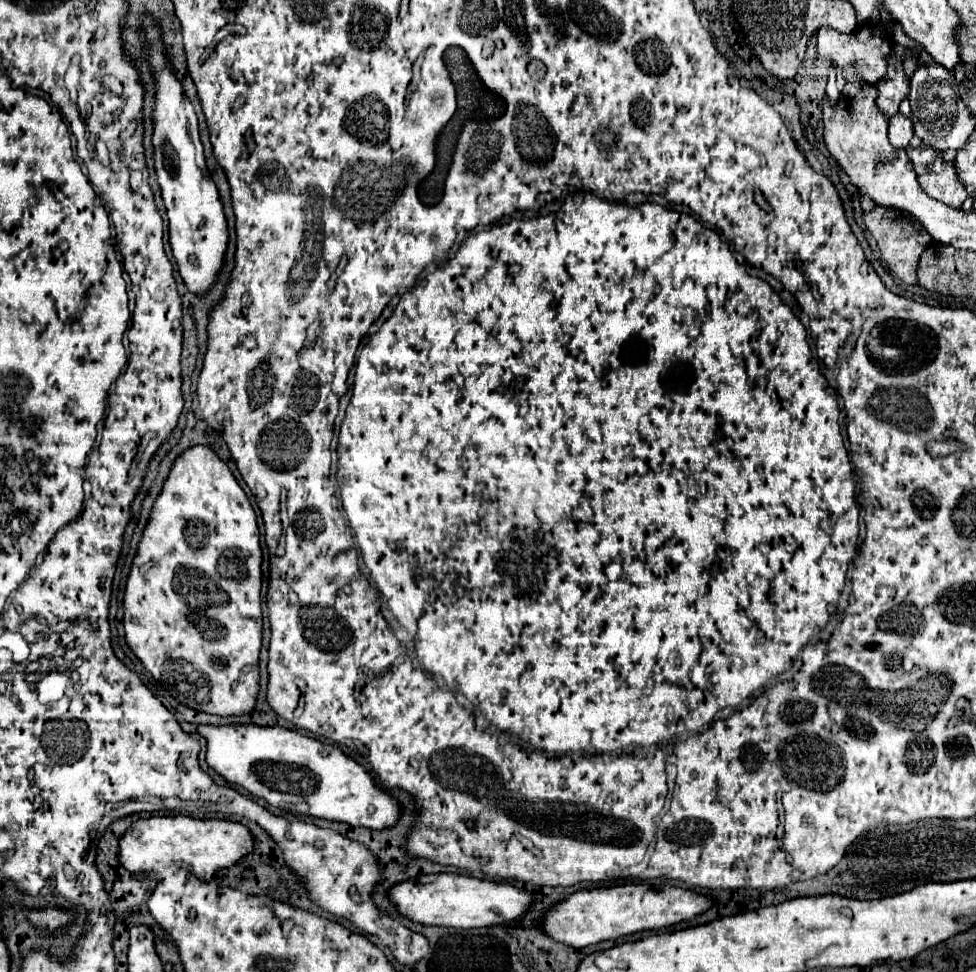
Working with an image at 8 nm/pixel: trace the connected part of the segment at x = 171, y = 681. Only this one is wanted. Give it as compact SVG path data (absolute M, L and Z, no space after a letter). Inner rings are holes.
M191 445L185 449L171 465L171 471L167 479L163 481L163 489L159 497L155 499L155 505L151 509L149 521L141 533L137 553L131 563L129 579L125 585L125 595L123 595L123 627L125 627L125 641L131 647L131 651L141 659L145 669L169 691L169 693L183 693L187 699L185 703L193 701L189 705L191 709L213 713L213 715L241 715L241 713L251 713L255 705L255 697L259 691L259 649L261 649L261 547L259 547L259 529L257 529L257 517L255 511L245 495L245 491L239 487L237 479L233 477L231 469L217 457L213 449L207 445ZM237 549L243 553L243 571L239 577L225 577L219 573L219 559L225 551Z

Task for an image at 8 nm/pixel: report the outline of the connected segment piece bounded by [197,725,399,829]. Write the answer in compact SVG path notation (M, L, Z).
M197 725L197 731L207 739L207 765L225 781L241 785L269 805L305 801L311 817L369 829L391 827L399 817L397 801L381 791L371 775L335 745L279 725Z

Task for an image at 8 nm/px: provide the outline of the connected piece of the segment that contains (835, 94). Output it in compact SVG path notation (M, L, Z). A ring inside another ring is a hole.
M833 65L829 69L829 81L826 85L827 97L831 97L831 103L835 103L839 99L839 89L837 89L837 83L835 83L835 73L837 73L836 68Z

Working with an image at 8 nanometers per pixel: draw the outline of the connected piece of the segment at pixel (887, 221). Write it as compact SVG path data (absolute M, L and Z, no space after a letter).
M877 207L871 213L863 213L863 221L865 221L865 227L871 231L871 235L875 237L877 247L879 247L881 257L887 263L887 267L903 283L913 285L915 283L915 271L917 271L919 255L931 243L931 235L919 225L919 221L915 221L915 217L911 217L909 213L903 213L903 211L895 211L895 209Z

